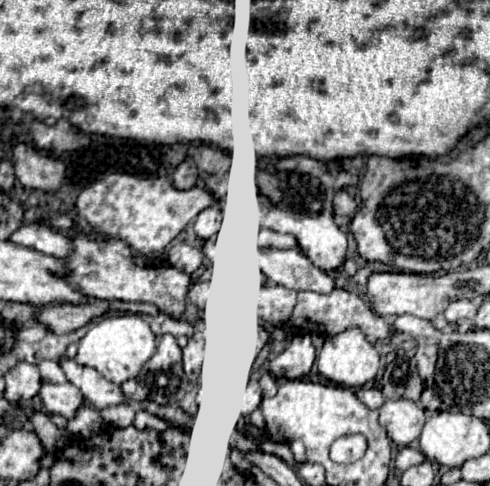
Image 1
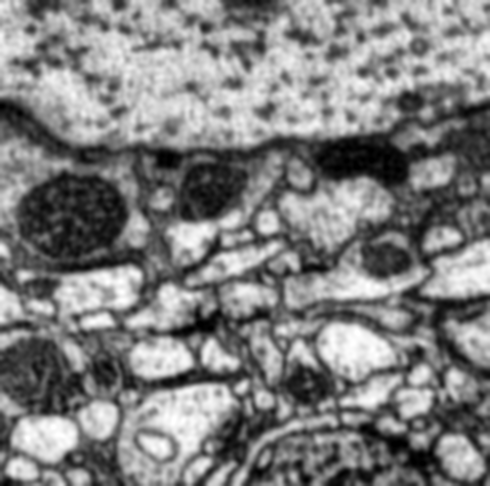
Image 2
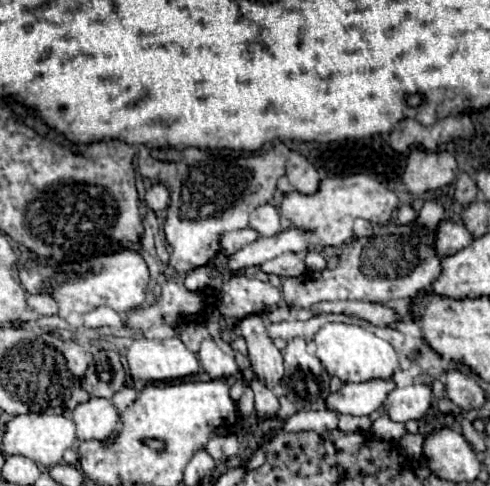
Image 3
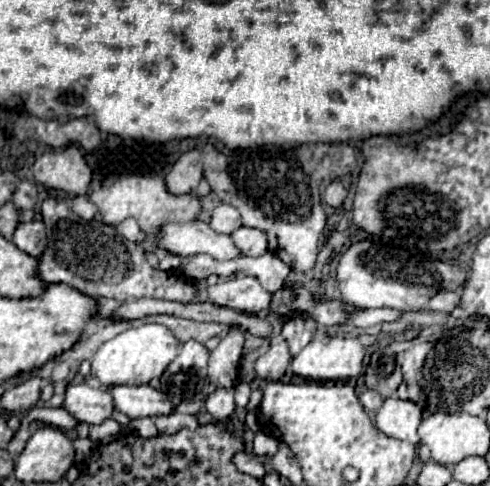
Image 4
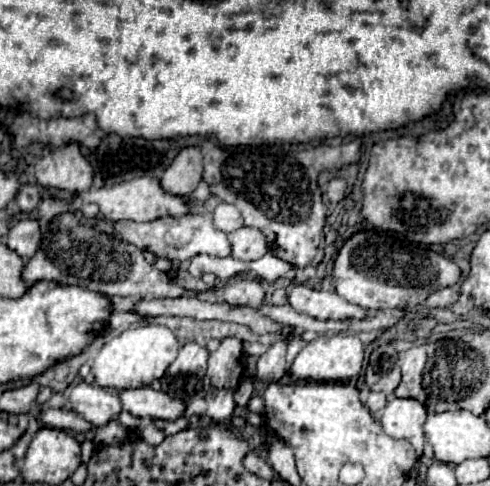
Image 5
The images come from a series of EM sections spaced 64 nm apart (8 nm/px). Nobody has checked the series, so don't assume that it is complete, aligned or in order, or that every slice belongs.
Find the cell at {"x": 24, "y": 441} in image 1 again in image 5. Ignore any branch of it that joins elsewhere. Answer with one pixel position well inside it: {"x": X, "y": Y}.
{"x": 52, "y": 456}

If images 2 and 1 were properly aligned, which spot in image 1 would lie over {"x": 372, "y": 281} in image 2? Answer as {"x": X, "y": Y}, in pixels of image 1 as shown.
{"x": 98, "y": 279}

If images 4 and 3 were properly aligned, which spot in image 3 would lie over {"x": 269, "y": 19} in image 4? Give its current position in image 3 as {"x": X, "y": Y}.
{"x": 220, "y": 19}

